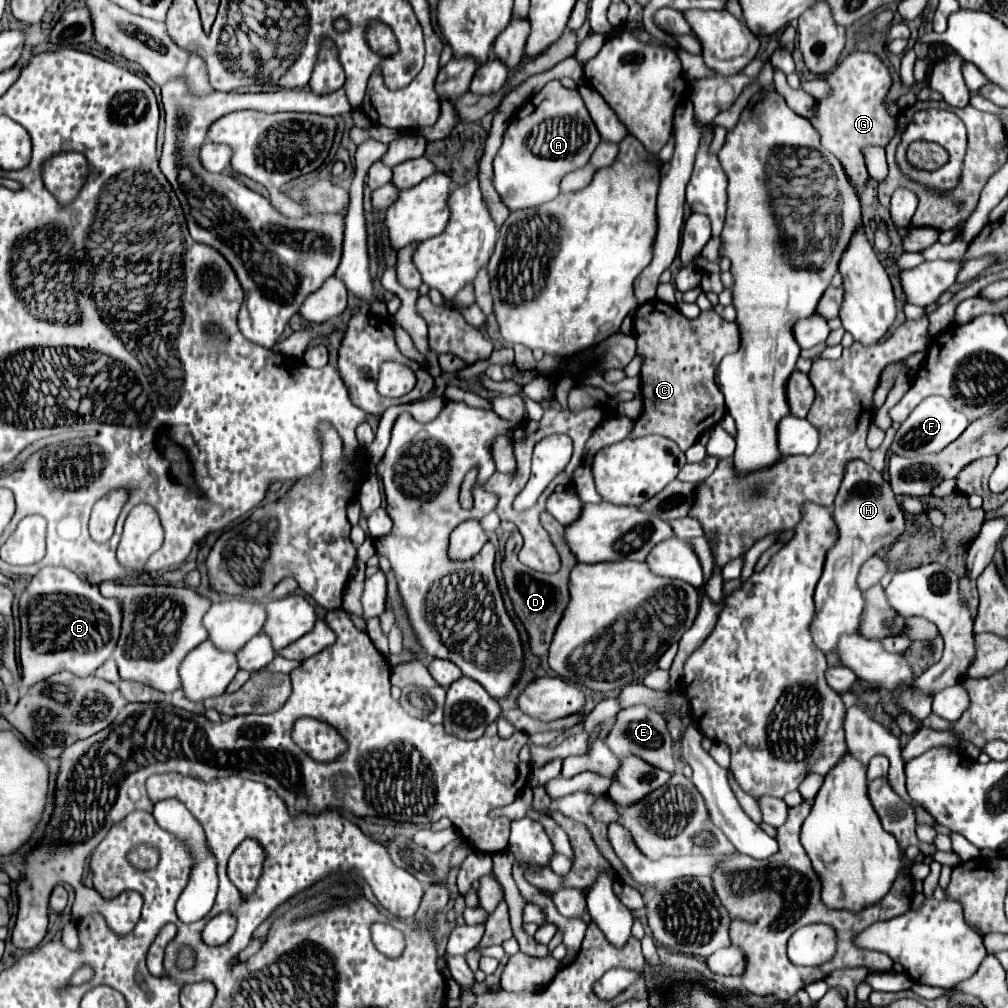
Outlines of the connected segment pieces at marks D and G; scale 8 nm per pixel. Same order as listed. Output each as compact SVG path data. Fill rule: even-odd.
M543 513L541 517L541 525L551 535L551 541L555 545L555 549L559 551L561 557L561 569L553 575L539 575L535 571L531 571L529 567L525 567L523 563L519 563L517 553L521 549L521 533L515 531L507 543L505 543L505 559L501 563L501 571L505 577L505 587L507 587L507 595L513 603L513 611L515 615L521 619L521 623L527 629L529 635L529 649L533 655L545 655L549 651L555 627L569 603L569 591L567 591L567 581L569 581L569 573L571 569L577 565L573 553L567 549L567 543L563 541L563 525L559 525L559 521L551 519L549 513Z
M849 53L845 59L835 65L835 69L827 75L827 85L831 87L831 93L817 101L815 105L815 117L809 119L809 123L819 131L821 145L835 153L839 161L843 161L843 169L847 169L847 177L851 177L851 185L855 185L855 191L861 195L863 185L869 179L863 147L867 145L879 145L885 147L889 139L899 131L897 117L887 111L887 93L891 89L891 77L887 65L875 55L875 53ZM835 129L841 133L841 141L835 139Z

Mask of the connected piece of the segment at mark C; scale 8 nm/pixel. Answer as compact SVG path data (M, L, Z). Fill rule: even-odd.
M661 299L647 301L637 307L633 317L633 333L637 339L637 353L645 357L641 367L641 397L643 397L643 413L635 421L633 431L629 433L631 439L645 437L645 435L663 435L673 439L681 451L687 451L701 433L713 429L727 413L723 405L723 395L715 383L715 371L719 361L727 353L735 353L739 349L739 327L737 323L729 323L721 319L713 309L701 311L697 319L687 319L675 305L663 303ZM703 383L707 391L695 391L695 387Z

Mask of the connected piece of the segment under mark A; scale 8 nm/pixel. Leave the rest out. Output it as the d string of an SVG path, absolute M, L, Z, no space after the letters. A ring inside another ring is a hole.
M551 81L537 95L533 95L527 103L523 103L523 107L515 113L513 121L509 123L505 137L503 137L503 145L493 161L493 169L495 169L493 187L509 211L537 207L541 203L547 203L559 195L559 183L567 173L587 165L587 161L589 161L591 153L595 151L595 147L599 145L599 141L601 141L601 137L583 105L583 99L579 97L579 93L563 87L559 81Z

